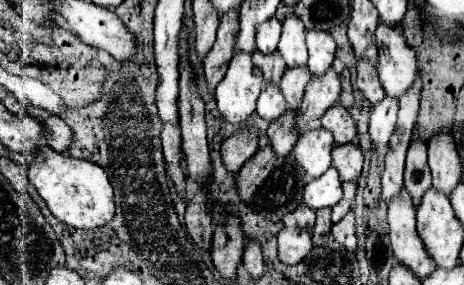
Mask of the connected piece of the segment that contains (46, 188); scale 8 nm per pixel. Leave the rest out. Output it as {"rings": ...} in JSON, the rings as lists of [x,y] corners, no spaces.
{"rings":[[[43,147],[41,155],[31,161],[27,175],[43,201],[49,205],[51,213],[71,227],[97,229],[115,217],[115,201],[109,175],[91,161],[73,159],[65,153],[53,151],[51,147]]]}

